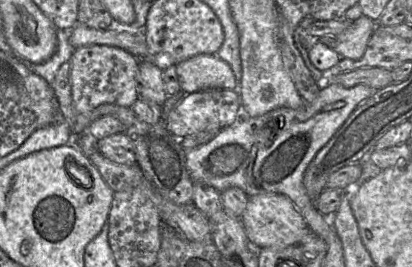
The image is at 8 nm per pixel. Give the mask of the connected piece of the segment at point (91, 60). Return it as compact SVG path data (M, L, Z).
M88 45L75 49L71 56L71 92L75 109L79 113L89 113L102 104L117 104L132 107L139 98L137 73L139 59L125 49L108 45Z

